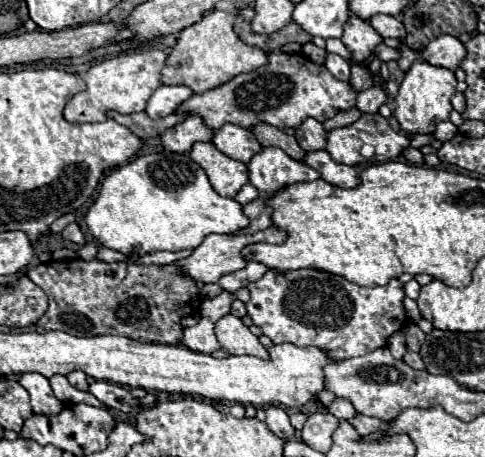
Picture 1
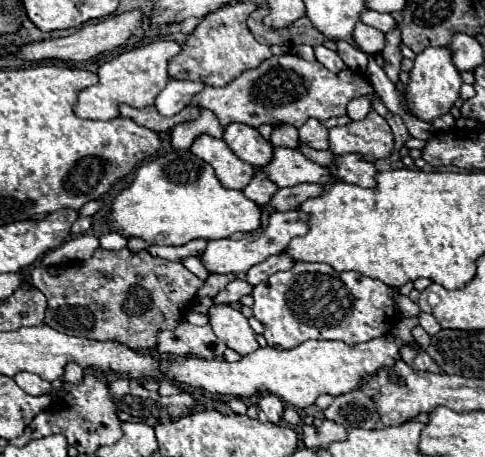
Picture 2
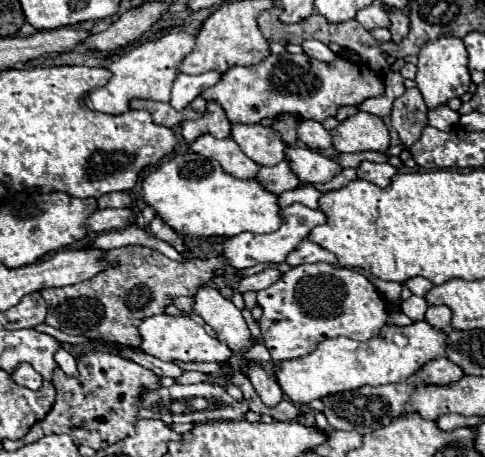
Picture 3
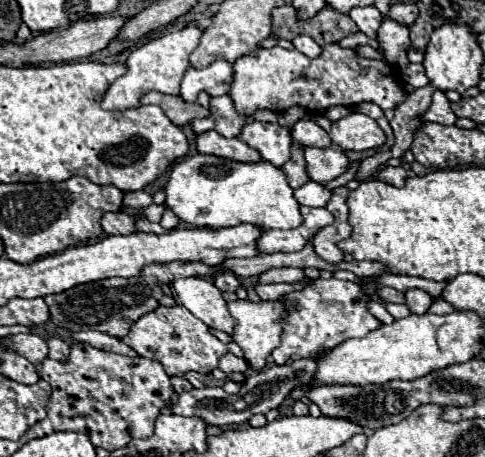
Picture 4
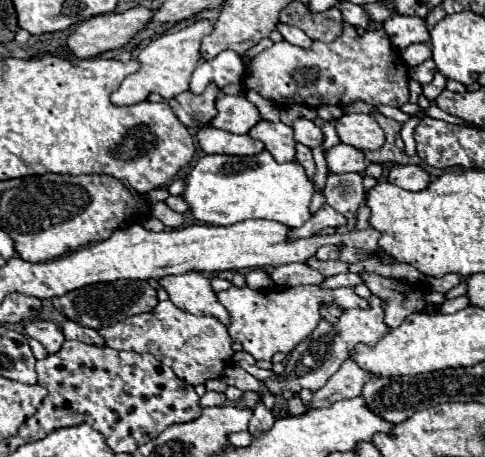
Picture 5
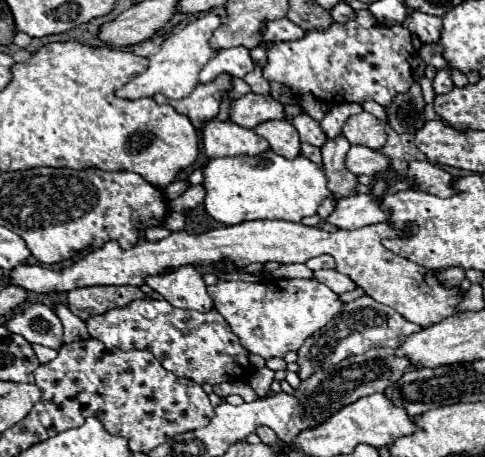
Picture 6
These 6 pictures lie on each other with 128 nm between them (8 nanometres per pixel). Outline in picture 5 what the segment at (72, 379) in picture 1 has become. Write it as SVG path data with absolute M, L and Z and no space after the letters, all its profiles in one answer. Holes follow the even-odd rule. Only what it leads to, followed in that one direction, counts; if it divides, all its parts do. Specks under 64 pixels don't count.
M30 322L26 324L26 334L30 338L36 338L42 342L42 346L48 350L48 354L56 354L64 342L62 330L52 322Z

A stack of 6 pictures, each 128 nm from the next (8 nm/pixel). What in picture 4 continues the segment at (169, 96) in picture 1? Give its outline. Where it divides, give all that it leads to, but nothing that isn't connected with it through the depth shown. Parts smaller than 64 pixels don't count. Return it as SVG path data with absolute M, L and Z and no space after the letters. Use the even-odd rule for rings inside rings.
M216 60L206 68L188 68L182 84L180 84L180 98L184 102L196 102L200 92L210 96L222 96L228 92L228 84L232 82L232 64L226 60Z

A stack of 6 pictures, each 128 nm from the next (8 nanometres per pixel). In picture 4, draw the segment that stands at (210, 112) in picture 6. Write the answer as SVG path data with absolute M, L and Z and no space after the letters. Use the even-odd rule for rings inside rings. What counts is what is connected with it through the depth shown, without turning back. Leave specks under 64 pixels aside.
M148 92L140 98L140 104L156 104L164 110L164 114L170 118L172 124L184 126L192 122L194 118L206 118L208 116L208 94L200 94L198 102L184 104L180 96L166 96L160 92Z

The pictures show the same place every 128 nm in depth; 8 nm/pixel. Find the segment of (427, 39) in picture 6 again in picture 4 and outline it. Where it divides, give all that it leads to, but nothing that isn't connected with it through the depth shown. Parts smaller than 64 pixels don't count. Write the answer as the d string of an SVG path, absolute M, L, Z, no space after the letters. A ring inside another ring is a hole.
M386 16L382 26L378 28L378 36L376 36L376 42L384 50L388 64L398 68L400 72L404 72L404 68L408 66L408 58L406 58L406 50L410 46L408 32L410 30L406 26L402 26Z

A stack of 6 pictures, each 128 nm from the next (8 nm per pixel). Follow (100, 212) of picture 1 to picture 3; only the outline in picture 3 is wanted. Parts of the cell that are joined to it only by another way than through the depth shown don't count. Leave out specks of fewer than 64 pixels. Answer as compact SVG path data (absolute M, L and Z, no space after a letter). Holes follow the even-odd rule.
M186 152L162 162L142 180L142 200L156 210L174 232L182 236L236 236L240 232L266 234L280 228L278 196L266 192L256 180L228 176L220 164Z

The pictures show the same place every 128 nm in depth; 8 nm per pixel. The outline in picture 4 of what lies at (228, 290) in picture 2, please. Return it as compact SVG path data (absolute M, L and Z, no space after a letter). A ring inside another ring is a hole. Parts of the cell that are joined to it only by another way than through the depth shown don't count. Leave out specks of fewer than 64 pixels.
M270 268L258 276L258 284L274 284L274 282L300 282L304 272L300 268Z

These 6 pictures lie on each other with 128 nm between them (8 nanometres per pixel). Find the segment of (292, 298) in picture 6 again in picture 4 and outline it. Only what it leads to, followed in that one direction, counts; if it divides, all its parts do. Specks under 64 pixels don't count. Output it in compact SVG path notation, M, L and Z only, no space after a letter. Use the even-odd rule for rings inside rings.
M236 300L228 304L230 314L236 318L236 330L234 330L234 342L242 348L244 360L250 364L252 370L260 372L266 366L266 356L272 352L272 348L280 346L280 316L284 314L284 304L278 300L270 302L250 302L250 300ZM370 300L370 304L368 304L368 310L382 322L382 324L392 324L394 322L394 318L386 312L386 308L384 306L380 306L378 302L374 302L374 300Z

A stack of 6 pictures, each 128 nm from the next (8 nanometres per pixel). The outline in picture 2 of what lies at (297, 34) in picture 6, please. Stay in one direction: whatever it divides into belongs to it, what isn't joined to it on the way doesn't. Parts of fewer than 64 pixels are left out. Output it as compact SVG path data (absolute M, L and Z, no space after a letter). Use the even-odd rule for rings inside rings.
M314 46L314 52L316 52L316 60L324 64L330 72L340 72L346 68L342 58L334 50L328 50L326 46Z

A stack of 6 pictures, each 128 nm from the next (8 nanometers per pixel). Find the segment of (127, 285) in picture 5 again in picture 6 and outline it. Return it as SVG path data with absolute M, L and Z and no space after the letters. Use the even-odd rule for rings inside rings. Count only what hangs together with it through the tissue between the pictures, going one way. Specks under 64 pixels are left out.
M92 286L76 288L68 292L68 308L82 320L90 316L106 314L114 308L124 308L136 298L148 298L140 288L134 286Z

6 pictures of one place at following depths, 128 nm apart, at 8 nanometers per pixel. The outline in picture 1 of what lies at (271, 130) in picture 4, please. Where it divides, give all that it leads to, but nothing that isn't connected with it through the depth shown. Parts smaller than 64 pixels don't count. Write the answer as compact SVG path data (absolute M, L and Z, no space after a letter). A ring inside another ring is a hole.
M224 124L220 130L216 130L212 144L222 154L226 154L234 160L240 160L244 164L248 164L250 158L256 152L260 152L260 148L262 148L250 130L244 130L244 128L234 126L234 124Z

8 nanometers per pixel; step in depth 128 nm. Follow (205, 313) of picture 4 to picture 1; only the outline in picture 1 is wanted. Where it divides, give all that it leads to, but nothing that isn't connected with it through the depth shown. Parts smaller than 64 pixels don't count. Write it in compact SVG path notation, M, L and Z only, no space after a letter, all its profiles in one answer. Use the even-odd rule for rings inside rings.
M232 314L216 322L216 336L226 354L250 354L268 360L268 350L258 342L248 326L244 326L244 322Z

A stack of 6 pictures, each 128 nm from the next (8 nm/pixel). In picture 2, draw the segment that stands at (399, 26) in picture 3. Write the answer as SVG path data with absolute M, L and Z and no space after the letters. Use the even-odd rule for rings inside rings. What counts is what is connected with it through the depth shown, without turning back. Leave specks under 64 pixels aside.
M400 28L392 30L386 34L386 48L384 52L384 72L388 74L388 78L394 84L400 84L398 74L400 74L400 60L402 60L402 52L400 52Z

